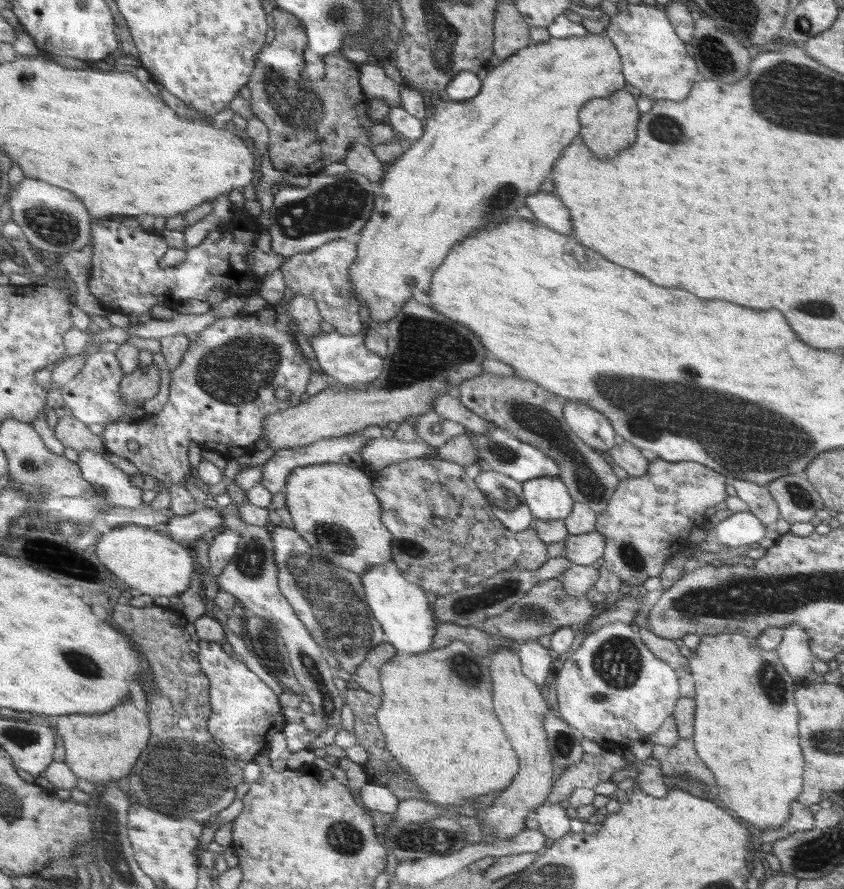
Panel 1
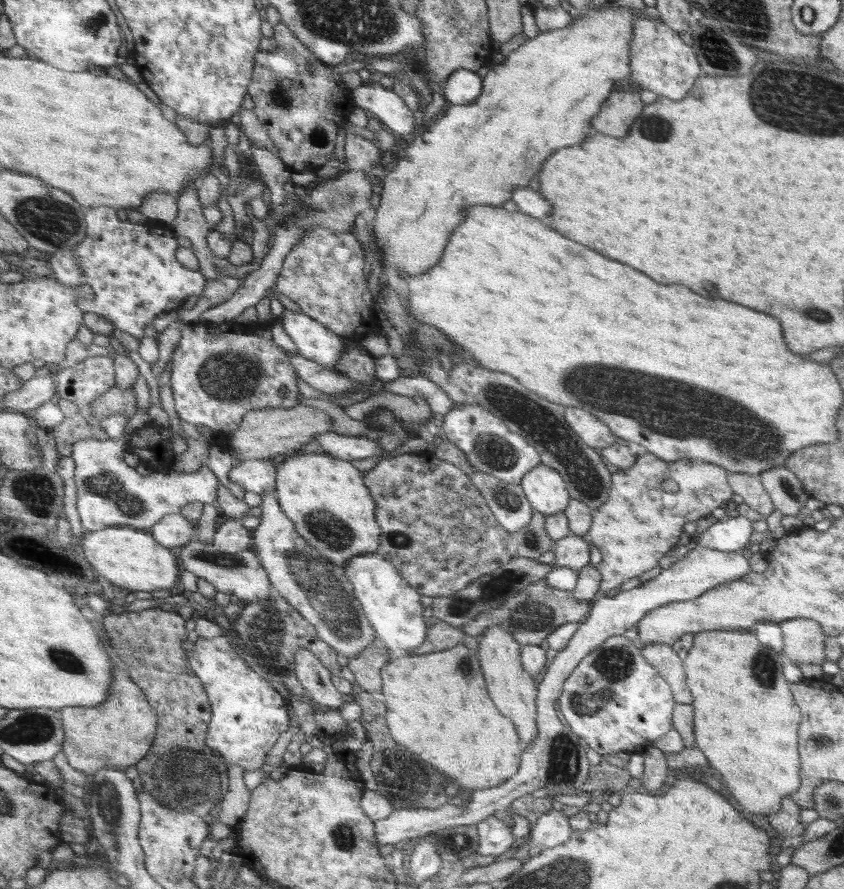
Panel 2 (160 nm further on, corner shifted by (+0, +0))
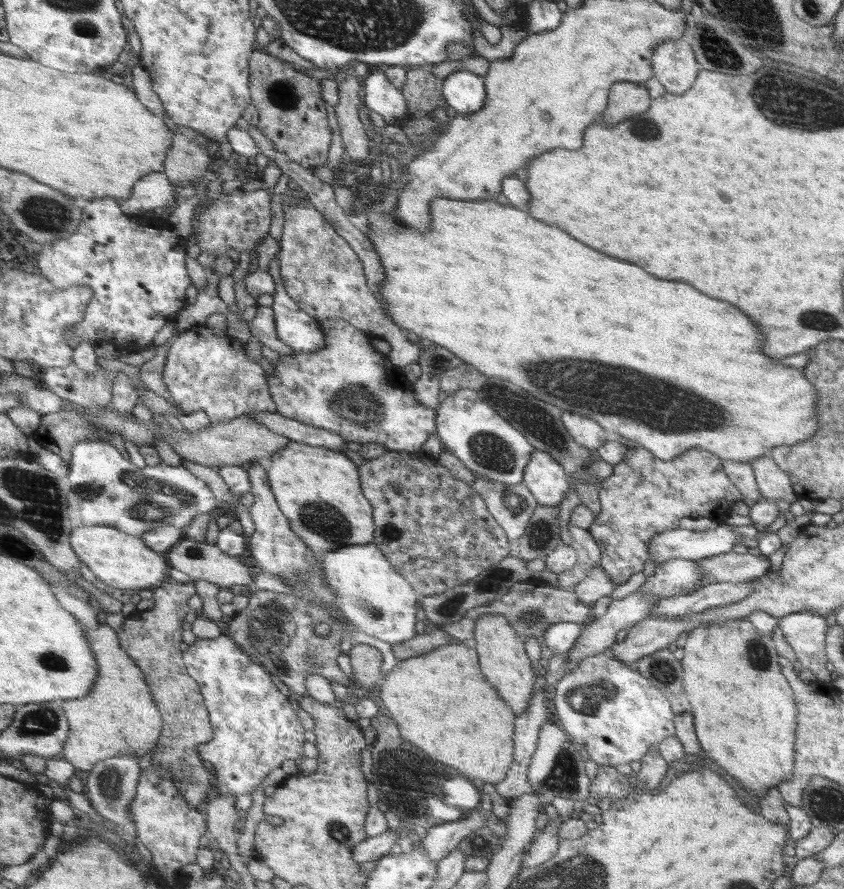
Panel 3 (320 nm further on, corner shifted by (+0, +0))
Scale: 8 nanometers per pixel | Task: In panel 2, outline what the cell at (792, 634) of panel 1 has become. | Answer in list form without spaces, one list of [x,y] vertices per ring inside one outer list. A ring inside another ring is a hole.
[[[795,618],[779,622],[783,632],[783,654],[797,665],[824,662],[824,632],[816,620]]]

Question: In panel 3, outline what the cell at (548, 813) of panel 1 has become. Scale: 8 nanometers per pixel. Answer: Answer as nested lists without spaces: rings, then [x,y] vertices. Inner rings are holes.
[[[559,820],[553,823],[548,822],[548,825],[542,829],[542,833],[538,834],[538,839],[533,842],[530,852],[527,852],[525,860],[522,863],[523,868],[538,866],[550,860],[556,854],[560,844],[558,832],[562,828],[562,823]]]

